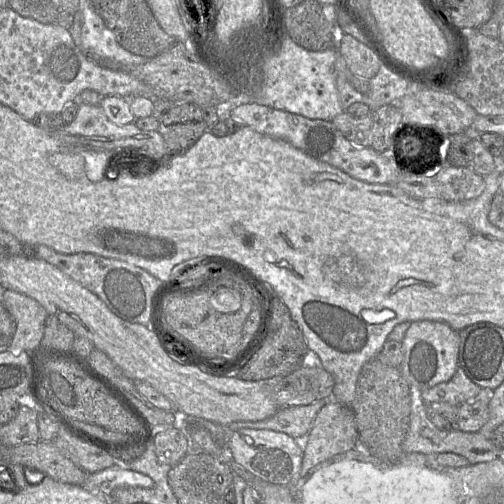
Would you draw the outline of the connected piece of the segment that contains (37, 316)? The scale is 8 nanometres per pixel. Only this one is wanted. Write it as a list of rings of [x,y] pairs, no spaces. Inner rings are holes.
[[[11,289],[1,292],[1,301],[16,323],[8,350],[20,354],[38,349],[49,315],[46,309],[35,299]]]

